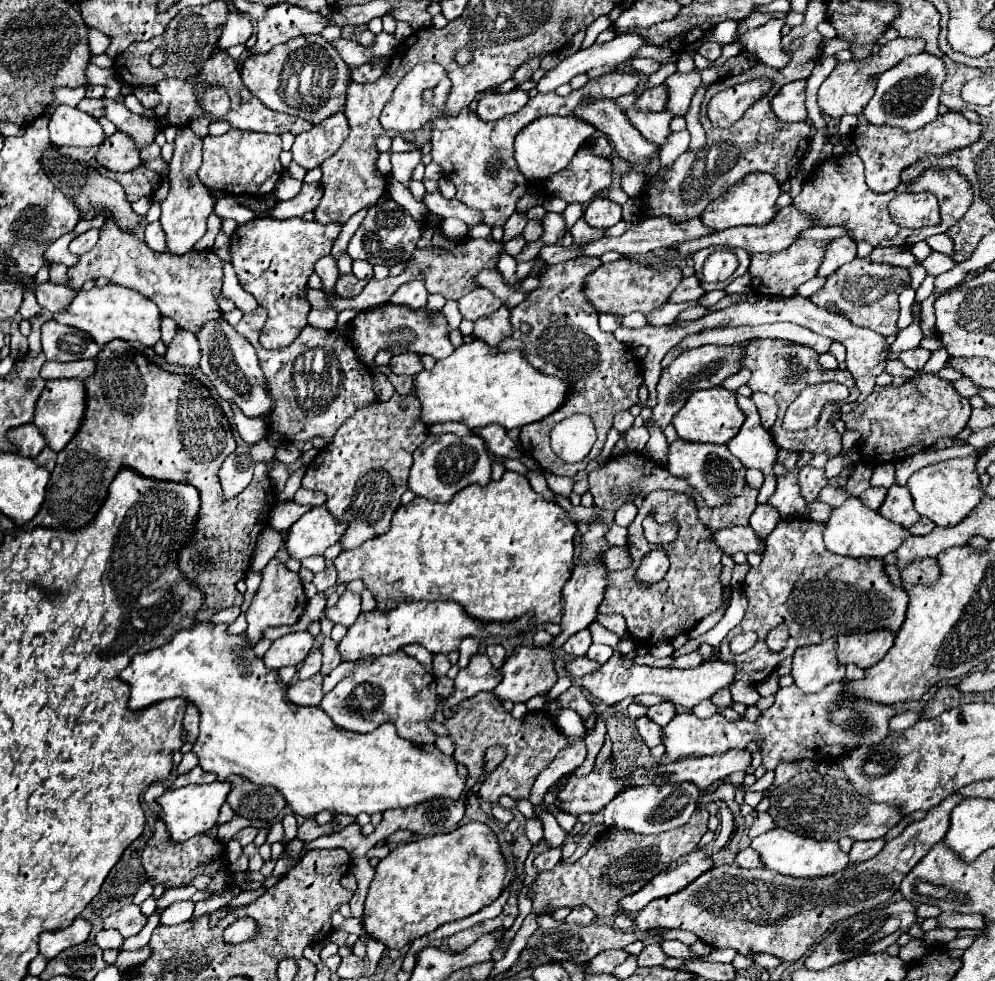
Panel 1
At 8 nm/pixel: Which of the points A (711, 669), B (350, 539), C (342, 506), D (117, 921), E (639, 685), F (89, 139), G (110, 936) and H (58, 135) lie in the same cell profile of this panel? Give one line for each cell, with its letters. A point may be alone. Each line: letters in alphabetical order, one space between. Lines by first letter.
A E
B C
D
F H
G

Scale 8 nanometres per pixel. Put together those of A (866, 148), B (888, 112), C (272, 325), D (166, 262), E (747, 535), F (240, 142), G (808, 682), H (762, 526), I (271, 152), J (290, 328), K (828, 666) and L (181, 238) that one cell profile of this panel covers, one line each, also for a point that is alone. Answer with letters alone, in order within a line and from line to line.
A
B
C J
D
E
F I
G K
H
L

